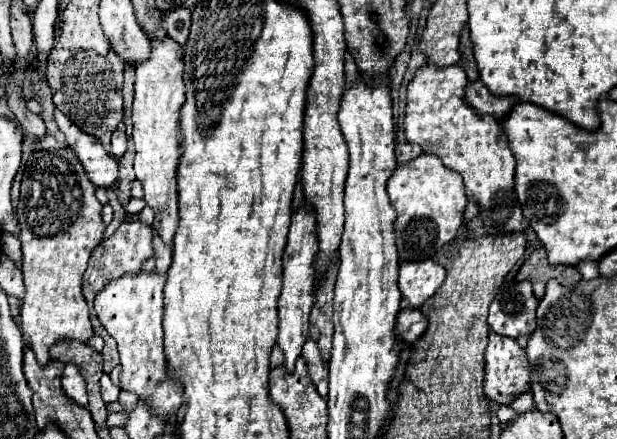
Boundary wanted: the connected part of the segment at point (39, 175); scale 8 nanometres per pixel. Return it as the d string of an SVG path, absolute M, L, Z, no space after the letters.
M49 132L45 134L45 138L43 138L41 142L37 142L35 150L29 154L29 158L27 158L27 162L25 162L23 180L21 180L21 198L19 198L19 204L17 204L17 218L19 218L19 226L21 226L21 236L19 236L19 240L21 240L21 246L23 246L23 278L25 278L25 290L27 290L25 300L23 300L23 306L21 306L21 332L27 336L29 346L33 348L33 352L35 352L35 356L37 356L37 360L39 360L41 364L49 362L49 348L51 348L57 340L61 340L61 338L73 338L73 340L87 342L87 340L93 336L89 308L87 308L87 302L85 302L83 292L81 292L81 280L83 280L83 272L85 272L85 268L87 268L87 260L89 260L93 248L101 242L103 232L105 232L105 224L103 224L103 220L101 220L103 204L95 198L95 190L97 190L97 186L95 186L93 182L89 182L89 178L87 178L87 174L85 174L79 158L77 158L77 154L75 154L69 146L59 144L59 142L55 140L55 136L49 134Z

